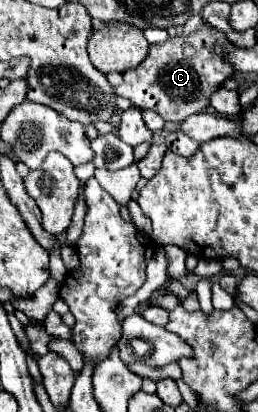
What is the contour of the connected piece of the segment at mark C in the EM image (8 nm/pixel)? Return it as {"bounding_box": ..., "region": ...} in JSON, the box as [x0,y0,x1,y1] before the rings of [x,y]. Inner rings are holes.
{"bounding_box":[117,27,235,123],"region":[[[203,27],[187,37],[175,35],[165,43],[151,45],[147,59],[137,69],[123,73],[117,95],[129,99],[139,109],[157,111],[165,121],[181,123],[189,115],[205,111],[209,97],[235,75],[233,65],[225,61],[225,53],[229,53],[229,49],[221,49]]]}

